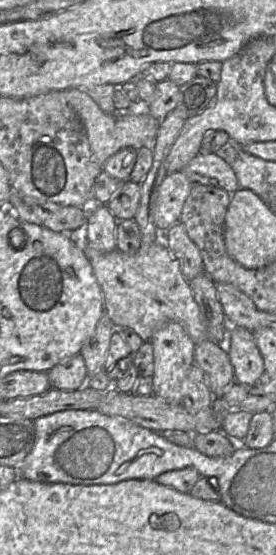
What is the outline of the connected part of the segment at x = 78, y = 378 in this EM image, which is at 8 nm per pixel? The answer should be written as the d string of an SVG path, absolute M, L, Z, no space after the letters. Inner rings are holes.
M81 354L54 366L48 372L51 388L64 391L78 390L86 385L87 369Z

